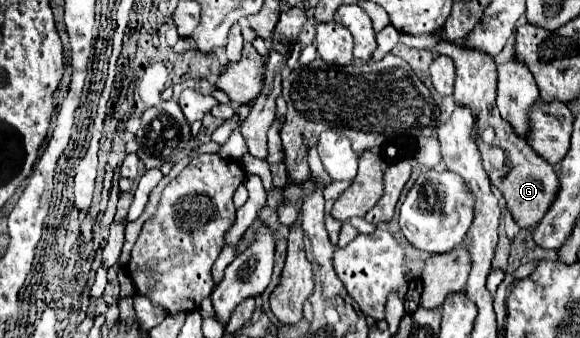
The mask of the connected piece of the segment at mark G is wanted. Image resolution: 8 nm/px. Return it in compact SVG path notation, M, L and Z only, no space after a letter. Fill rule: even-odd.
M441 40L435 50L455 62L455 106L467 106L475 116L473 140L479 146L491 184L503 194L515 224L519 224L519 228L535 228L535 222L539 222L539 218L547 212L547 206L551 206L559 180L555 178L553 166L543 162L543 158L539 158L531 146L515 134L511 124L499 116L495 106L495 60L487 58L487 54L475 54L475 50L459 50L457 44L447 40ZM505 150L511 150L511 158Z

